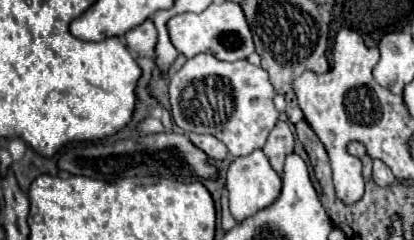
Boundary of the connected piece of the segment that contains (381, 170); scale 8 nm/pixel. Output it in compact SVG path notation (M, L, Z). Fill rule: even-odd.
M373 160L373 180L379 186L389 186L387 184L387 164L383 164L381 160Z

